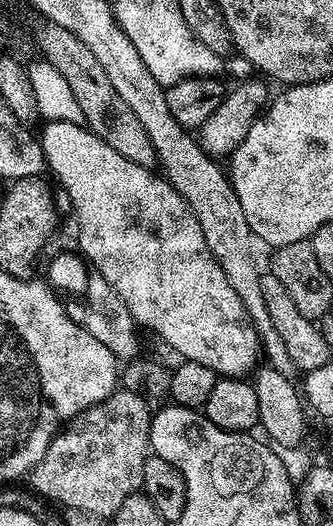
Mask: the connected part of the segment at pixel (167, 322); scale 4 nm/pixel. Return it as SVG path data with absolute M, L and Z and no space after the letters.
M46 121L42 126L44 127L43 132L38 133L38 138L39 145L43 147L43 156L47 160L47 168L59 179L60 186L67 191L67 196L71 199L71 208L75 211L76 218L79 219L78 251L90 261L94 271L101 273L105 282L109 282L115 287L117 294L121 294L125 306L129 306L131 317L135 320L136 325L143 327L144 324L149 331L156 332L173 351L180 352L180 357L183 360L201 362L201 366L209 366L220 377L243 378L254 373L261 360L261 345L255 325L247 317L241 298L237 298L237 290L233 290L233 286L229 286L229 278L225 278L221 266L217 266L217 262L205 242L205 234L201 234L201 226L195 215L191 213L191 207L183 201L181 194L177 194L175 187L162 175L154 176L154 171L151 168L143 168L137 162L129 162L129 158L121 158L121 154L117 154L117 150L113 150L113 146L101 142L101 138L94 136L82 124Z

